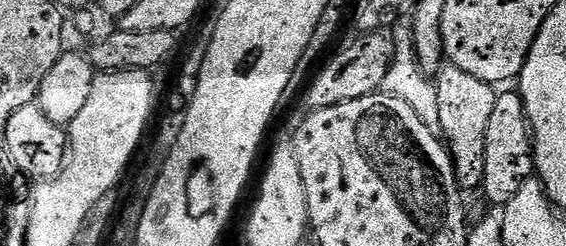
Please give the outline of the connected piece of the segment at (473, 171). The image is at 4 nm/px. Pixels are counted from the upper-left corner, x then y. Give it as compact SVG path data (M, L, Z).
M449 62L438 69L434 85L436 98L440 102L442 136L446 150L454 161L454 177L459 189L481 189L484 180L484 142L488 134L488 121L498 97L495 85L480 82L480 78L467 74Z

